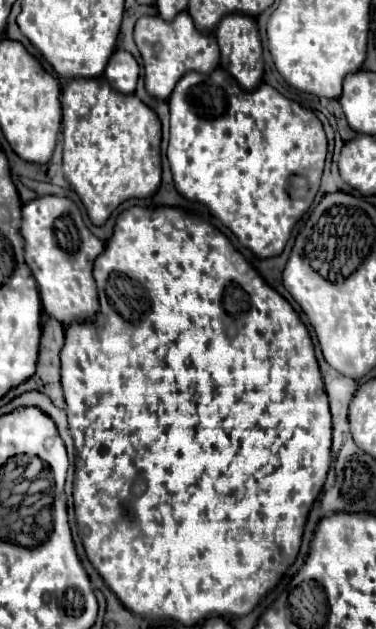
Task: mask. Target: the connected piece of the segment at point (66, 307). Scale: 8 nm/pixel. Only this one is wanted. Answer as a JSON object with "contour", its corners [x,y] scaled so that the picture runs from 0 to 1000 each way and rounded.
{"contour":[[[120,310],[98,313],[77,323],[61,326],[61,358],[56,358],[56,374],[66,380],[66,415],[88,431],[88,440],[104,456],[114,494],[168,517],[184,517],[189,510],[237,510],[253,504],[263,491],[258,479],[258,459],[253,447],[242,437],[247,415],[253,409],[274,399],[274,383],[263,383],[221,355],[210,329],[184,316],[184,313],[152,313],[152,310]]]}

